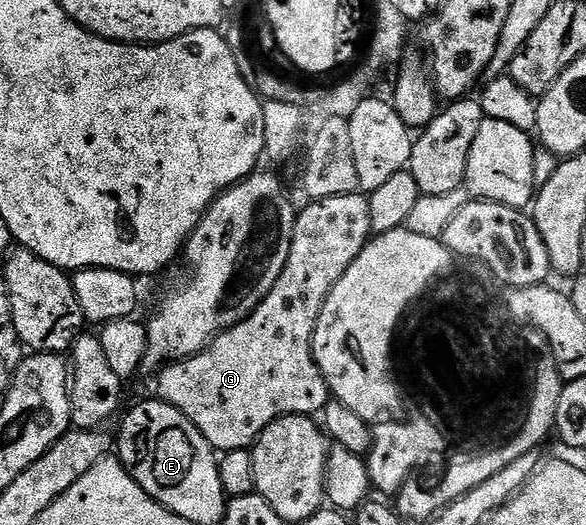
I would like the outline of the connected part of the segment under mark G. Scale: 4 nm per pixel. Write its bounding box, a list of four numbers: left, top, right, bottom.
[156,191,373,454]

